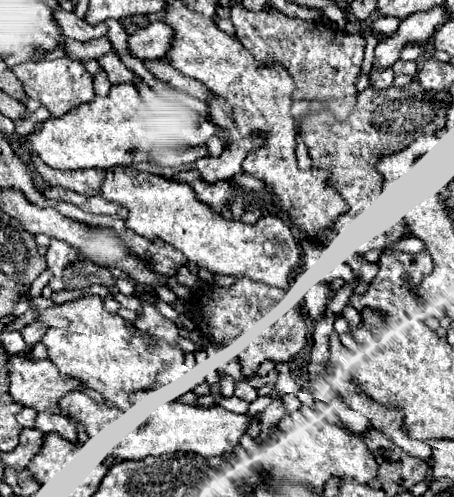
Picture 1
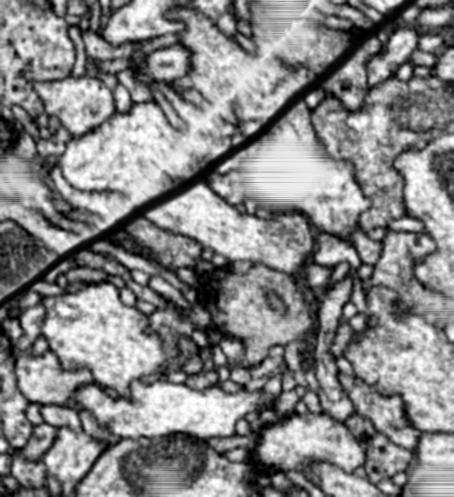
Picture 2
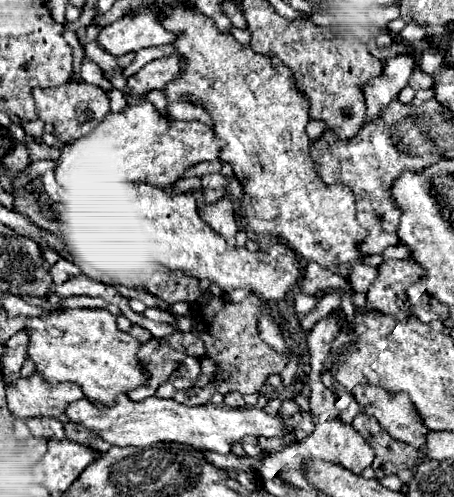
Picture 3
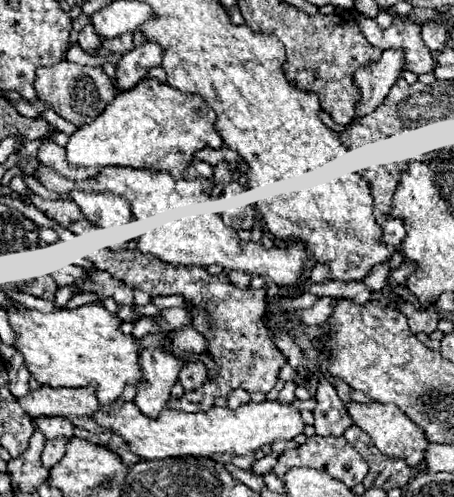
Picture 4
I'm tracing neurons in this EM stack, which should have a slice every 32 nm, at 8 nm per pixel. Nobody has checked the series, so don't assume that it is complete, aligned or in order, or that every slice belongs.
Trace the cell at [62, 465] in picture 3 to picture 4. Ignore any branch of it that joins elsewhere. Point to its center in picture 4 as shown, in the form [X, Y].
[86, 466]

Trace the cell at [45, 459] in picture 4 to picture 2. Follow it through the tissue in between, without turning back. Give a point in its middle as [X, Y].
[43, 436]

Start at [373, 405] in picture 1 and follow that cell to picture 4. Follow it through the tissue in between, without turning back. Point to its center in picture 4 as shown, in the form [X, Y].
[396, 435]

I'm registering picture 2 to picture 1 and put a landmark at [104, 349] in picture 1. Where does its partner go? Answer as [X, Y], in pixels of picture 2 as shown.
[106, 338]

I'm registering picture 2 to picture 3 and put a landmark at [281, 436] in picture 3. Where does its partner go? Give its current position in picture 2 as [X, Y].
[284, 412]

